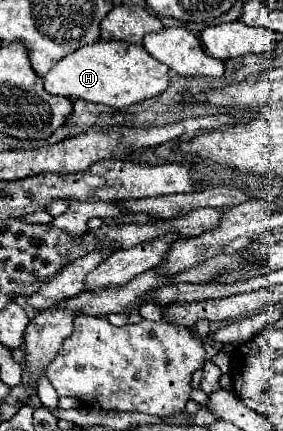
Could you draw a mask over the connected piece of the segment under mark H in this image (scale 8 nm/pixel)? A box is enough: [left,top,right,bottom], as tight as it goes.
[43,41,169,109]

